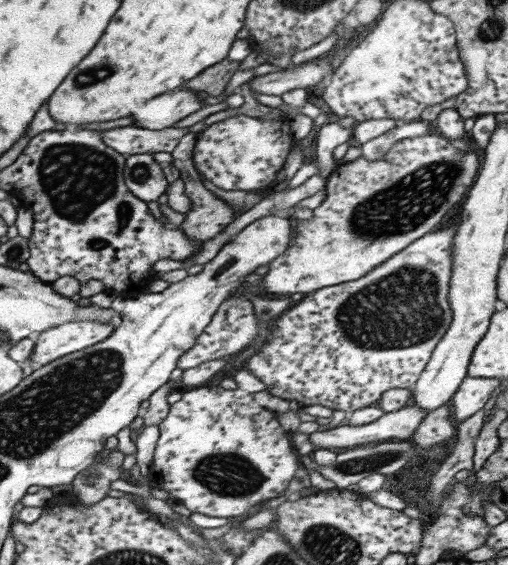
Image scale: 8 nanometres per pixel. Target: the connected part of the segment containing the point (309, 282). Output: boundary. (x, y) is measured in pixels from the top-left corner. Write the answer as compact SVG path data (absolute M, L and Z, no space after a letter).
M421 135L419 137L413 137L412 139L398 141L381 159L377 159L377 161L367 161L363 157L359 157L350 163L337 165L324 183L325 199L323 199L323 202L318 207L310 211L311 216L309 216L309 218L297 220L296 228L293 227L293 240L289 240L289 246L287 246L285 251L269 261L268 271L263 277L260 277L261 281L259 280L259 283L257 283L257 287L263 289L263 293L269 293L269 295L288 297L292 293L308 294L321 287L335 286L360 279L363 275L372 271L373 267L379 266L381 262L390 258L391 255L401 251L401 249L408 246L409 243L413 243L414 239L419 239L419 237L425 235L425 233L438 229L441 217L447 213L447 210L459 202L461 196L465 193L465 189L467 190L467 188L469 189L469 187L471 187L473 177L476 176L477 171L477 157L475 153L471 152L471 145L467 145L467 147L465 147L465 153L463 153L461 149L457 149L453 144L447 144L444 137L440 135Z

